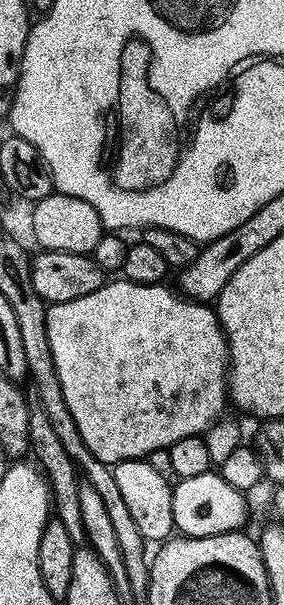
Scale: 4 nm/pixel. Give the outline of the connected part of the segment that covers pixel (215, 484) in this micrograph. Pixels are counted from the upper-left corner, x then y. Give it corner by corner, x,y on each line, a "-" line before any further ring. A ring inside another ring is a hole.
213,469
204,472
204,476
188,476
179,478
173,483
172,492
172,520
175,531
183,538
203,538
217,534
232,534
243,529
246,522
246,498
243,491
237,490
228,480
222,478
221,473

